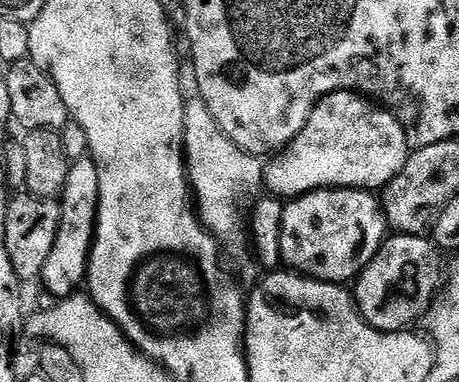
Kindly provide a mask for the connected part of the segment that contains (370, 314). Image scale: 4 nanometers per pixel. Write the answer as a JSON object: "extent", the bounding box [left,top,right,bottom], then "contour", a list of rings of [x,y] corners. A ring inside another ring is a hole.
{"extent":[351,233,443,330],"contour":[[[394,233],[386,237],[371,264],[362,268],[351,286],[357,310],[365,317],[365,322],[377,330],[409,330],[412,322],[416,318],[418,321],[429,309],[429,303],[438,293],[443,262],[441,266],[437,255],[437,246],[420,234]]]}

